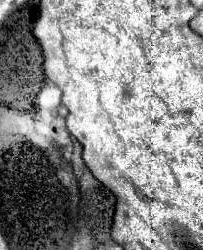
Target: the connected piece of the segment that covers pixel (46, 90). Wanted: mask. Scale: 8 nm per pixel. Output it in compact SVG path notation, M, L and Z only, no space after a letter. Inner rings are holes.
M48 84L40 90L40 94L36 96L36 102L40 108L46 108L46 110L56 110L60 106L60 100L62 100L62 94L60 94L60 88Z

